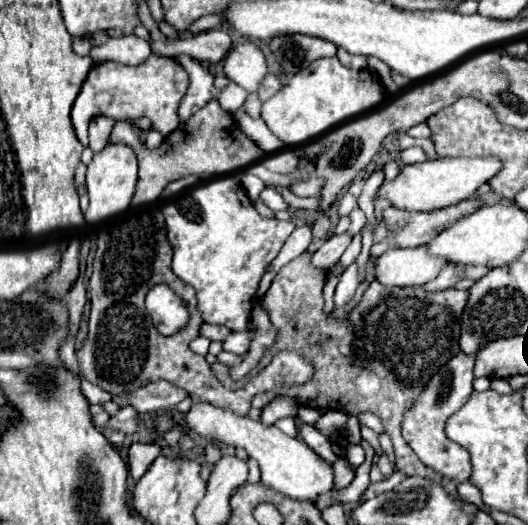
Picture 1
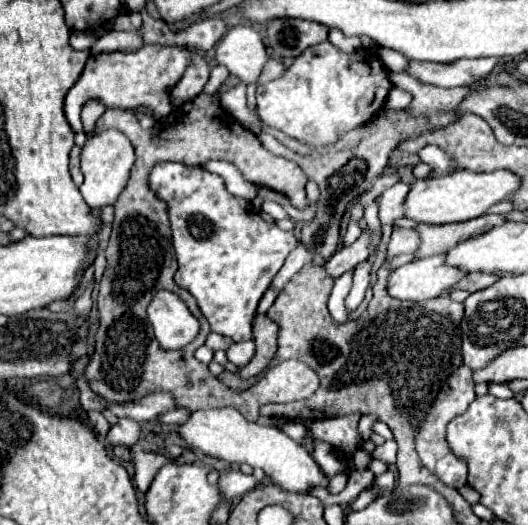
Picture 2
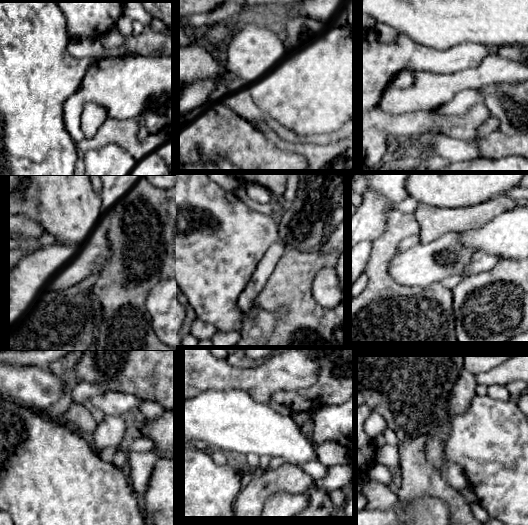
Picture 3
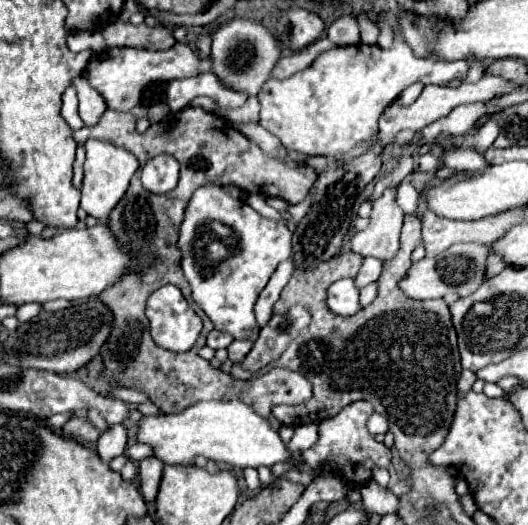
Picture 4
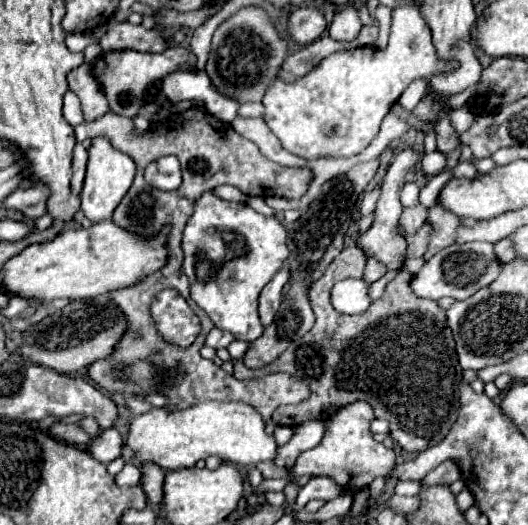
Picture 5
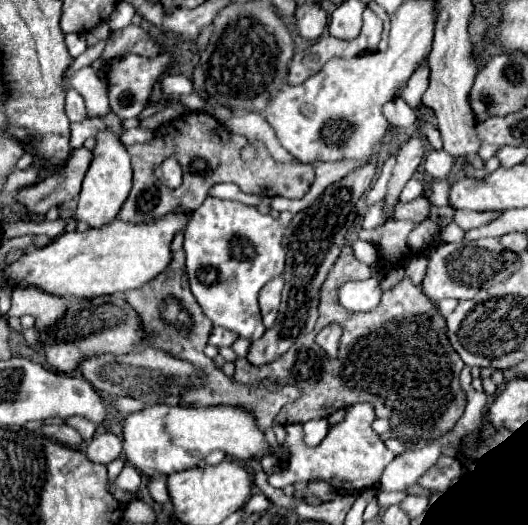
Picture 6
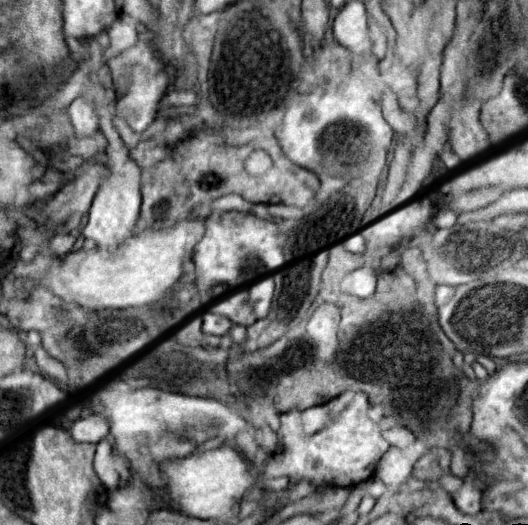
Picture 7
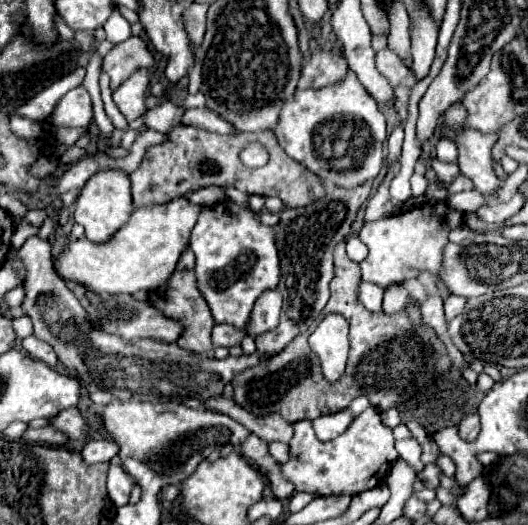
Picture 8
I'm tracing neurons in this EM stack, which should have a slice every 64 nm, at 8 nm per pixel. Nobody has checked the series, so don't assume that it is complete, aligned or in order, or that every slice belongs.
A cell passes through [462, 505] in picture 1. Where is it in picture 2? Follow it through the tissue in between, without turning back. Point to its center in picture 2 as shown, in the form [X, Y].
[420, 511]

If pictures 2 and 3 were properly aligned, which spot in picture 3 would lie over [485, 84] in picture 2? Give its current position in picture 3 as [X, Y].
[487, 70]

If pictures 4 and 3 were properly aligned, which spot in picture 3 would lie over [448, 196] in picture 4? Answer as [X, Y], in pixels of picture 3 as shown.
[443, 182]

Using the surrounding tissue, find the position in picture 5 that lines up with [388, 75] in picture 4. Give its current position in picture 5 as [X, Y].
[388, 75]

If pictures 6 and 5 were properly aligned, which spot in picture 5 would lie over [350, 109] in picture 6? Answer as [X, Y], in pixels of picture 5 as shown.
[350, 109]

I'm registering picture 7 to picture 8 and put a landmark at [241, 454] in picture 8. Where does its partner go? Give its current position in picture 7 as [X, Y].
[235, 444]

